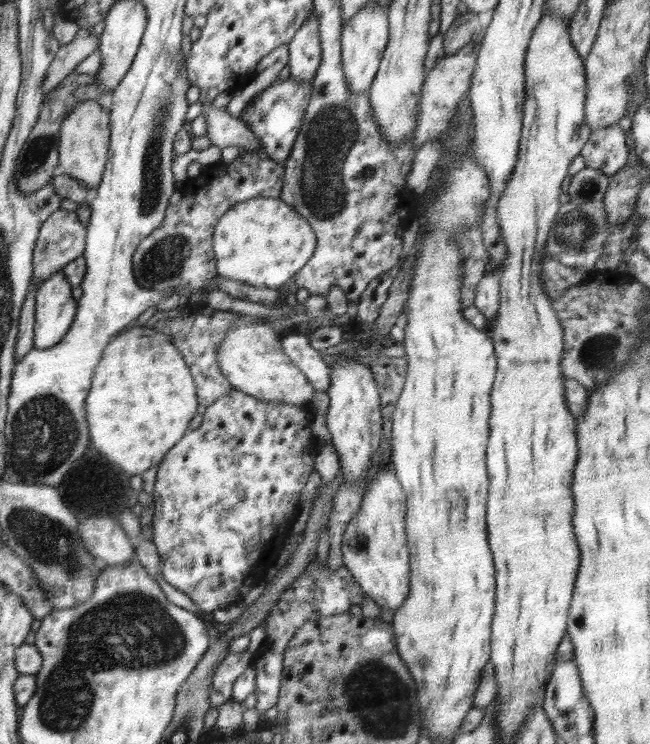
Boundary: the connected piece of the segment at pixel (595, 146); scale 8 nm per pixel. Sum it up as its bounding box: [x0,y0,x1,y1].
[580,123,632,175]

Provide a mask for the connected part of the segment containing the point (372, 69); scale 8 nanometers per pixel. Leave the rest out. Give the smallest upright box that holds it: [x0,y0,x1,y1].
[341,4,388,94]

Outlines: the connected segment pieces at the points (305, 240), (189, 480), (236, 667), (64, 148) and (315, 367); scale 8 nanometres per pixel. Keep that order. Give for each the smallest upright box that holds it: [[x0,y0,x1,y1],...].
[[213,197,316,288],[151,387,319,613],[210,649,254,708],[59,99,110,188],[281,332,330,392]]

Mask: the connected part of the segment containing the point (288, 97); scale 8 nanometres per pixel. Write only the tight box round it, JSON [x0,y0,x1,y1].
[239,77,313,164]

